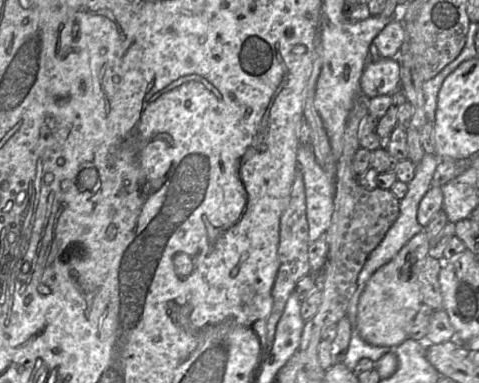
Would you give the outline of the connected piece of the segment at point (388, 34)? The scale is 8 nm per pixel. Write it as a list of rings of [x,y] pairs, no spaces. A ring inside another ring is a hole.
[[[393,19],[373,39],[369,47],[369,61],[396,58],[405,41],[405,28],[402,21]]]

